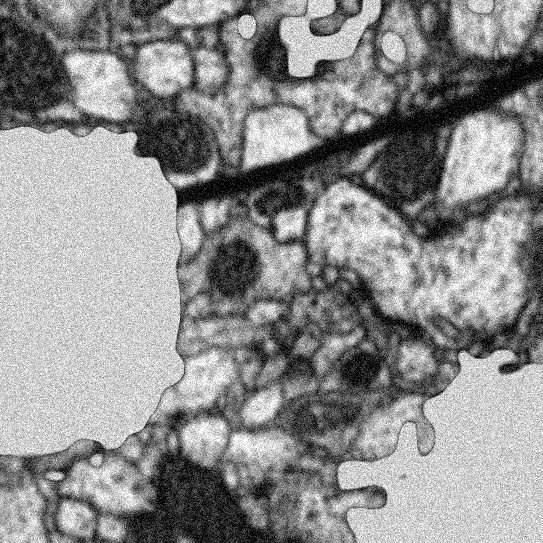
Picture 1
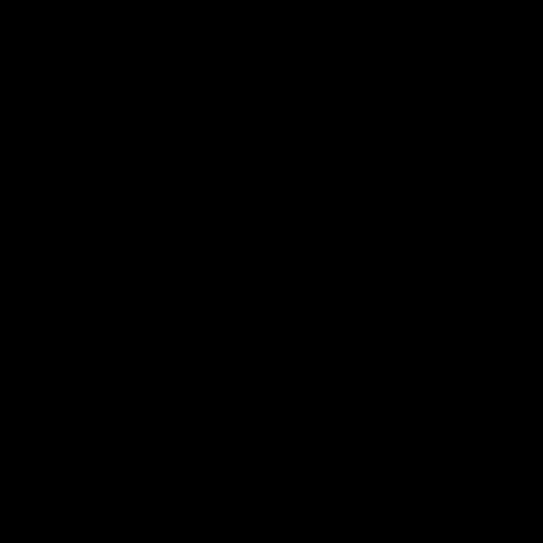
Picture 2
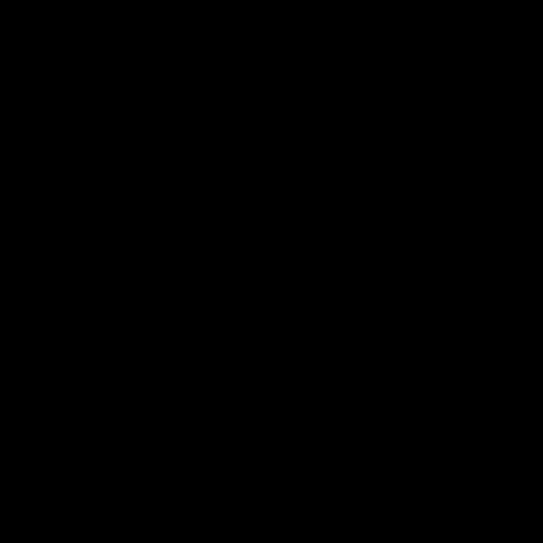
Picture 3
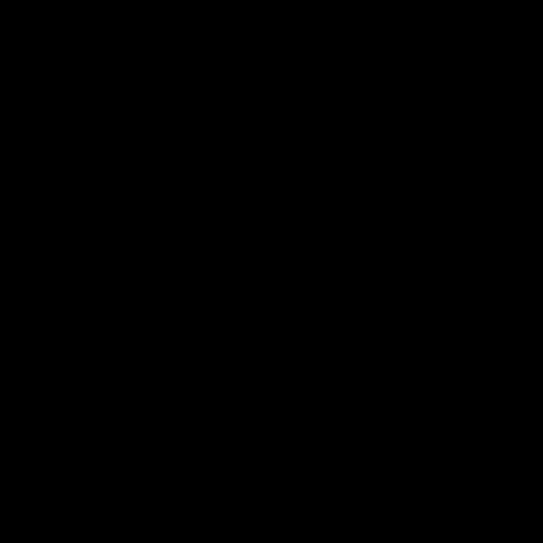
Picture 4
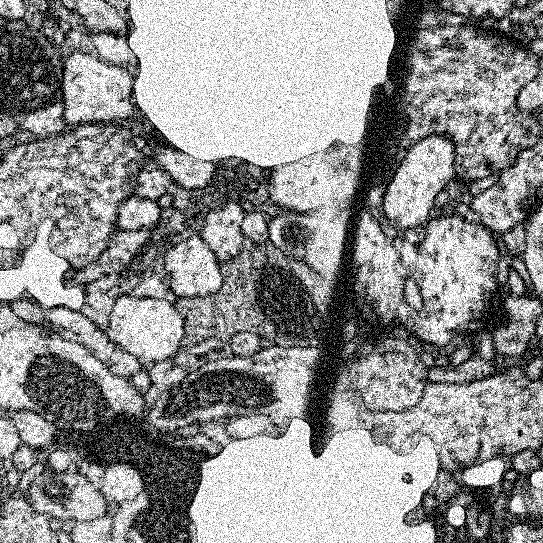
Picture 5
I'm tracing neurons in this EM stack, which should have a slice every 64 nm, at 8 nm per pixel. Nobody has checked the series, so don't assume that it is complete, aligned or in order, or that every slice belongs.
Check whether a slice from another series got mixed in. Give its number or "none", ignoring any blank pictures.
none

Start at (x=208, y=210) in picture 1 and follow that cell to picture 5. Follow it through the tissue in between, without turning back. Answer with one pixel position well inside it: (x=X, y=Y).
(x=255, y=228)

